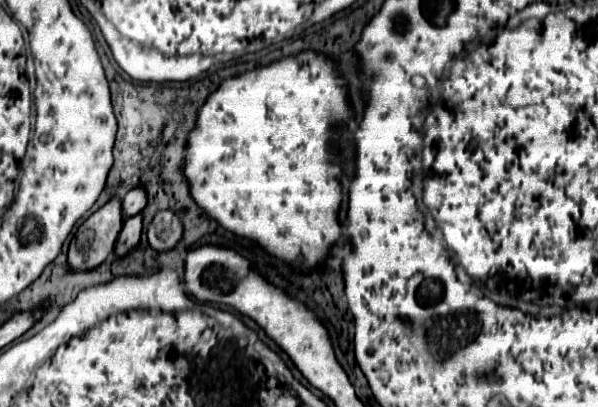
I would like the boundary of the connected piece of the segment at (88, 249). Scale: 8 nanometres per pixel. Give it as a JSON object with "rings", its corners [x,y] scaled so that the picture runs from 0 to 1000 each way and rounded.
{"rings":[[[191,486],[164,521],[157,521],[147,541],[140,541],[140,550],[127,565],[114,614],[114,644],[120,644],[120,668],[164,658],[187,619],[201,565],[201,486]]]}

